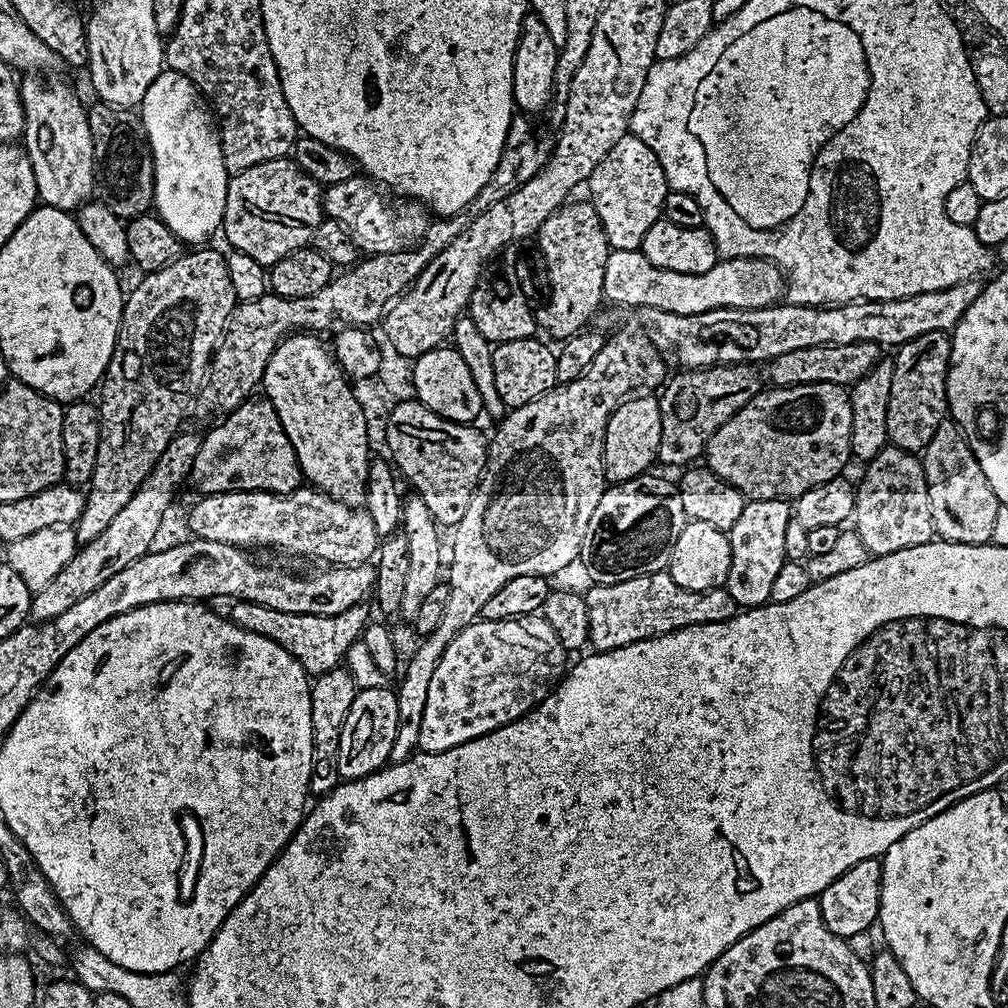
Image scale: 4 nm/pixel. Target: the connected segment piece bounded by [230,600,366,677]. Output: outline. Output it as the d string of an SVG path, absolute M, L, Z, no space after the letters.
M237 600L231 606L233 608L230 619L233 624L278 642L278 646L282 646L282 650L289 652L304 667L304 671L313 677L329 672L332 668L341 667L342 661L348 655L350 646L357 643L358 633L366 624L366 617L364 618L363 612L365 609L359 604L350 606L350 610L342 610L342 614L334 614L333 616L319 616L318 614L295 616L294 614L285 614L282 610L270 610L270 606L262 606L258 602L246 602L245 600Z

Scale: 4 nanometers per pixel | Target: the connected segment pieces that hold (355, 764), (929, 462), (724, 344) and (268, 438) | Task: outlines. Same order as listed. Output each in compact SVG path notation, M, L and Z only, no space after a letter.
M391 687L361 688L357 691L354 706L350 706L350 714L346 714L346 722L342 726L342 738L336 755L341 781L360 780L389 763L391 747L394 745L395 735L398 734L398 722L398 698Z
M946 418L934 430L934 438L925 446L922 463L926 474L926 486L930 494L930 514L934 518L935 535L941 540L949 540L951 544L987 544L994 534L994 521L998 518L1001 502L994 494L990 482L986 482L986 474L982 474L982 466L978 458L970 450L967 438L961 432L956 421Z
M979 279L958 282L946 290L934 290L926 294L914 294L897 300L852 300L849 304L817 306L814 304L789 304L781 302L770 308L719 308L706 310L702 314L655 313L651 318L656 332L672 347L679 367L684 370L693 368L718 368L721 364L750 364L756 360L771 362L790 350L803 350L806 346L826 346L827 344L849 344L850 342L874 342L881 346L899 346L918 338L918 334L931 332L951 333L952 329L966 314L966 310L978 298L982 284Z
M267 398L249 399L223 417L217 428L203 433L198 450L198 458L192 467L191 483L196 483L201 493L209 492L278 492L294 491L302 480L300 463L296 460L296 452L292 449L290 438L282 430L282 422Z

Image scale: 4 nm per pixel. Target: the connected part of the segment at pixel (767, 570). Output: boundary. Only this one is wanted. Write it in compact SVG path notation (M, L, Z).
M749 499L738 522L734 522L728 533L732 565L726 587L741 609L758 608L769 603L770 586L774 586L774 577L778 575L778 570L782 570L785 561L786 526L793 518L794 508L787 499Z

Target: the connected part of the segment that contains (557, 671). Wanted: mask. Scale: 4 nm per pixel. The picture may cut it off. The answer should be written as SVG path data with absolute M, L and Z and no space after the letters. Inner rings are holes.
M521 618L518 620L477 619L462 634L458 634L446 646L434 678L430 678L430 694L426 694L426 714L422 718L421 730L418 732L419 751L445 752L462 742L470 742L479 736L488 736L494 730L506 726L522 717L522 710L530 702L540 703L540 694L547 692L544 688L546 678L553 676L559 681L565 675L564 664L566 649L558 642L558 634L542 618Z

